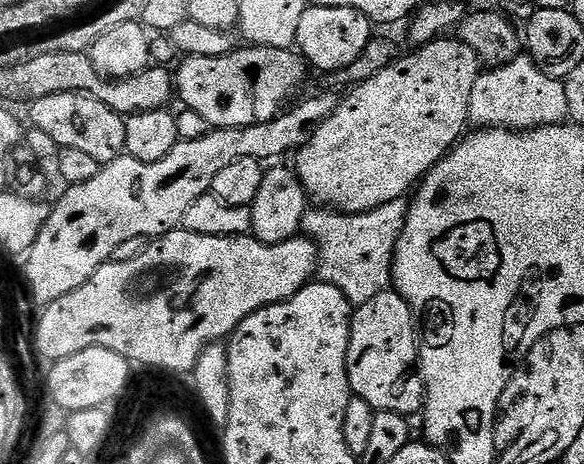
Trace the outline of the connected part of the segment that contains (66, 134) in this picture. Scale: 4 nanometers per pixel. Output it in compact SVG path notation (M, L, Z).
M63 92L48 94L48 96L32 101L29 116L33 124L49 140L57 143L58 149L70 148L71 150L83 150L99 166L110 164L115 158L119 158L125 152L125 121L126 117L120 116L111 106L99 102L94 96L83 92Z

